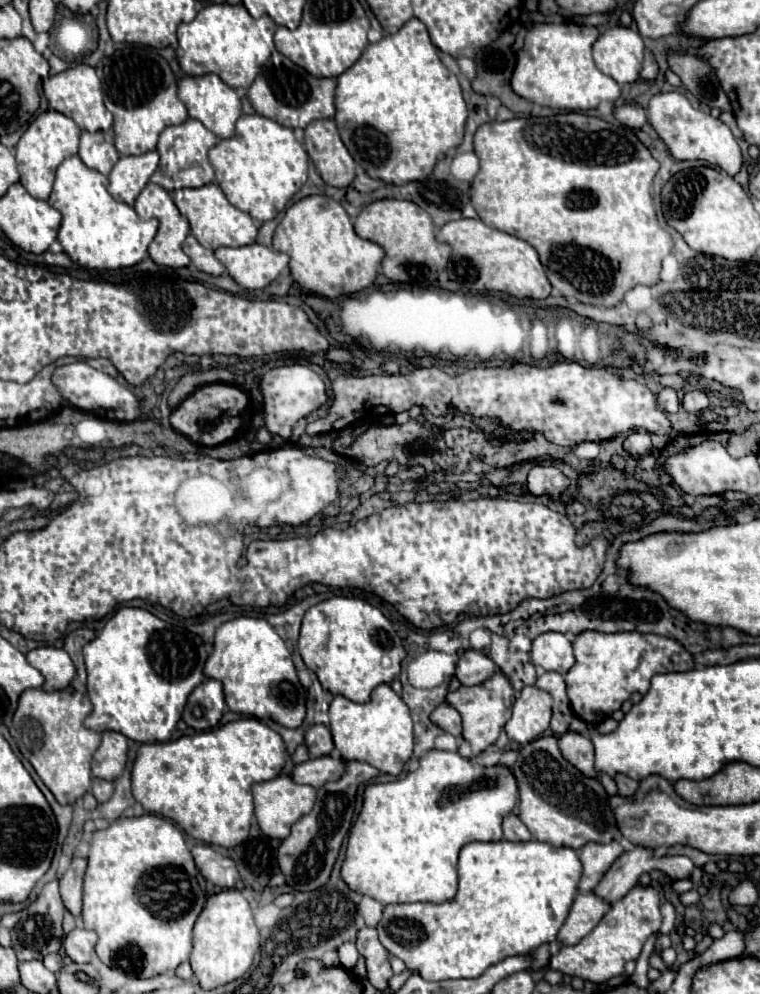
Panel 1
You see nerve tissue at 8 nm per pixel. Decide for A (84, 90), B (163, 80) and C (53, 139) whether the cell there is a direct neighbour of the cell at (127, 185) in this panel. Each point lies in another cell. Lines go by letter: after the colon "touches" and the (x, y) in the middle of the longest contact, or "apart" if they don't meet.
A: apart
B: touches (138, 154)
C: apart

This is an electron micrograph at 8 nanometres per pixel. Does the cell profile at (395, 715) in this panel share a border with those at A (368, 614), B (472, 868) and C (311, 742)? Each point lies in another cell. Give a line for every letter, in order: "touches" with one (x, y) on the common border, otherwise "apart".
A: touches (357, 701)
B: apart
C: touches (332, 737)

